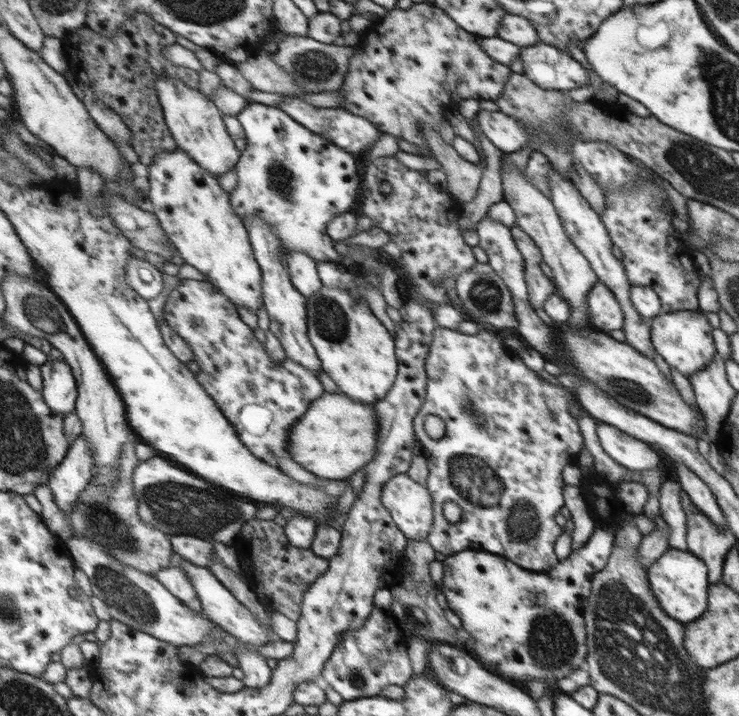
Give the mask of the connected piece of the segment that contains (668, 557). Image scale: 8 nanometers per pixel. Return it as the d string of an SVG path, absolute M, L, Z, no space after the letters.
M672 548L651 564L647 571L652 593L656 595L666 615L684 624L698 621L705 615L708 610L710 578L709 569L700 556L691 551Z

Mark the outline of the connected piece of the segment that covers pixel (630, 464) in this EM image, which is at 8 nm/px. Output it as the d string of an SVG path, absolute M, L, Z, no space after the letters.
M597 422L596 432L606 454L626 469L642 472L659 465L660 457L650 444L604 422Z

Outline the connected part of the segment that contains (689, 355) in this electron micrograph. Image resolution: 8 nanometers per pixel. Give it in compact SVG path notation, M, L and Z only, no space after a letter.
M700 311L661 312L650 320L652 325L652 342L656 353L684 377L692 377L698 371L705 370L717 356L713 328L708 318Z

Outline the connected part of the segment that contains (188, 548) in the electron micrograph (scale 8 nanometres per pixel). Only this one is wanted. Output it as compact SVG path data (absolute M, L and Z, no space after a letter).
M171 535L172 547L178 557L194 563L196 566L208 567L213 561L213 542L194 535Z

